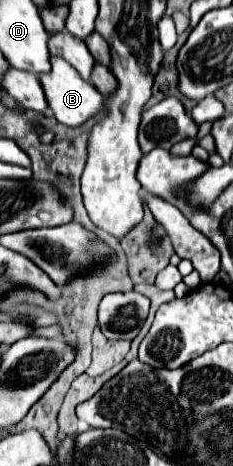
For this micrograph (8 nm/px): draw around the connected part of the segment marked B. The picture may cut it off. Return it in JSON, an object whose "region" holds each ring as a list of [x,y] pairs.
{"region":[[[51,56],[51,72],[45,72],[39,76],[39,82],[43,84],[43,92],[47,96],[47,104],[53,110],[55,118],[65,126],[79,126],[87,118],[95,116],[103,108],[103,96],[95,90],[95,86],[79,76],[71,64],[67,64],[63,58]]]}

